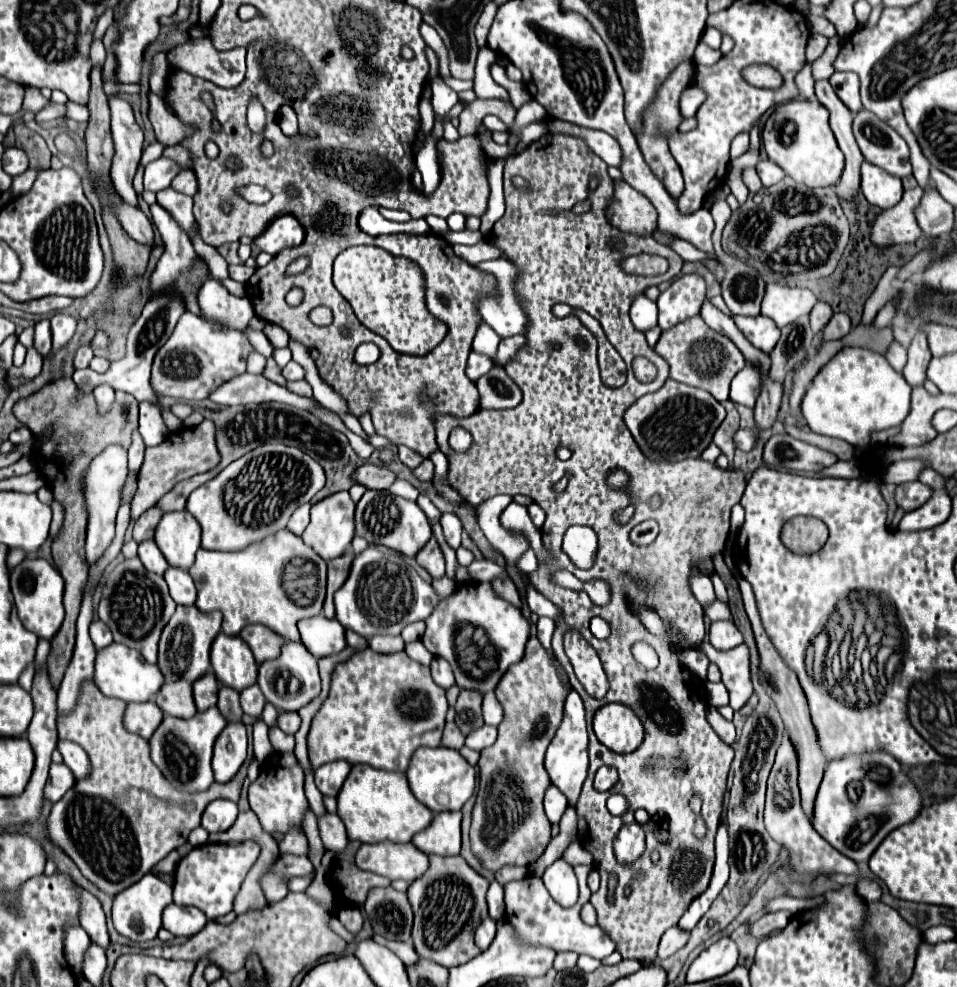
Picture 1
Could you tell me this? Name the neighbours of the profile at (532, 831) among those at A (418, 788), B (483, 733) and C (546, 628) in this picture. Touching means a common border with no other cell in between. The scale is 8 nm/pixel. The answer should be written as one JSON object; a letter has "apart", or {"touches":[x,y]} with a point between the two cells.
{"A":{"touches":[477,779]},"B":{"touches":[492,743]},"C":{"touches":[543,645]}}

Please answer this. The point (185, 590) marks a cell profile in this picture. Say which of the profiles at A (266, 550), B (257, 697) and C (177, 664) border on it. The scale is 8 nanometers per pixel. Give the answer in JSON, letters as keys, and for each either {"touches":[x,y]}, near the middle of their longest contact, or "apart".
{"A":{"touches":[194,584]},"B":"apart","C":{"touches":[185,605]}}

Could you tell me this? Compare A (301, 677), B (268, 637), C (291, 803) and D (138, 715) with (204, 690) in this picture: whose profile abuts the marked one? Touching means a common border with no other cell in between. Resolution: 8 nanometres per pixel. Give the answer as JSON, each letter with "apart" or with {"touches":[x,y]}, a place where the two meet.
{"A":"apart","B":"apart","C":"apart","D":"apart"}

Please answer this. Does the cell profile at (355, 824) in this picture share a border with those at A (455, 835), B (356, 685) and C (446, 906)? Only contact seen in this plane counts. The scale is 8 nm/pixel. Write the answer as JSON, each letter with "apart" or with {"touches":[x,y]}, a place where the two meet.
{"A":{"touches":[423,829]},"B":{"touches":[379,768]},"C":"apart"}

